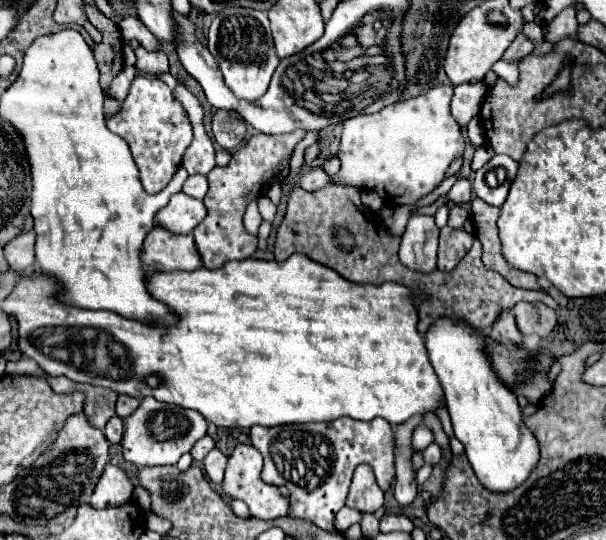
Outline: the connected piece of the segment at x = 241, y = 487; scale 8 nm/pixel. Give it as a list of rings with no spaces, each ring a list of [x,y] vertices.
[[[228,458],[222,490],[230,498],[246,502],[254,518],[276,520],[290,514],[290,500],[284,498],[276,486],[262,482],[260,466],[250,460],[230,466]]]

